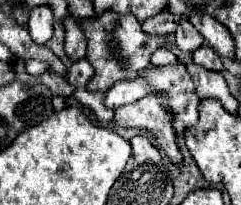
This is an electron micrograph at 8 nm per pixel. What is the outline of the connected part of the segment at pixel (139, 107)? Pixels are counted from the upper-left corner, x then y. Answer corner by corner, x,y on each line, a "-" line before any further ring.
146,95
146,99
128,103
124,107
118,107
114,111
114,121
120,127
134,127
134,129
146,129
156,145
168,155
168,159
182,167
184,159
176,145
176,135
172,129
170,115
160,107
160,99
154,95

